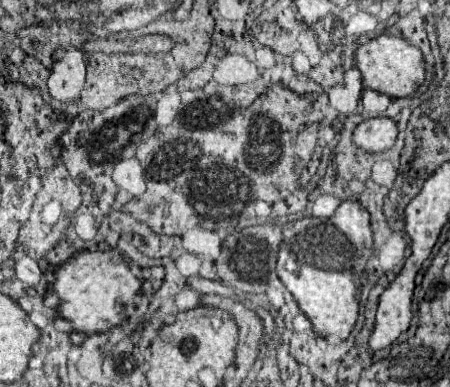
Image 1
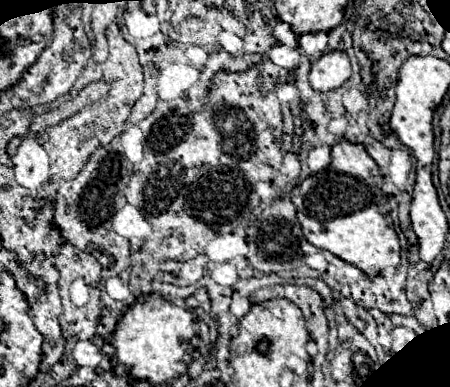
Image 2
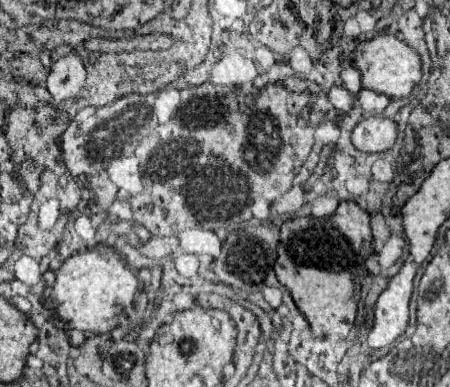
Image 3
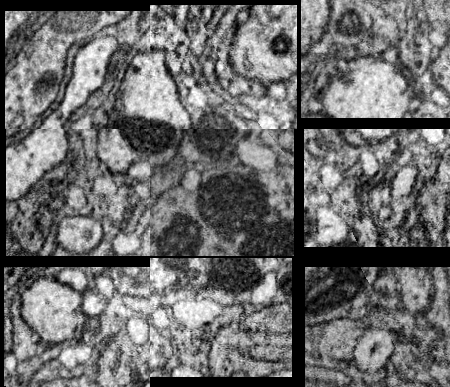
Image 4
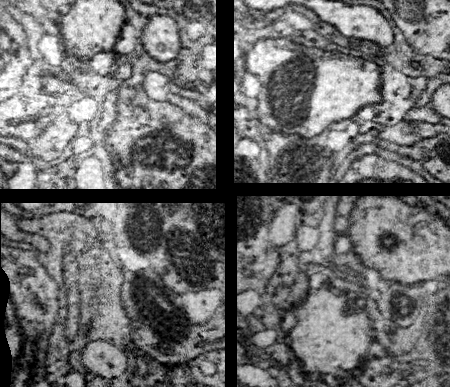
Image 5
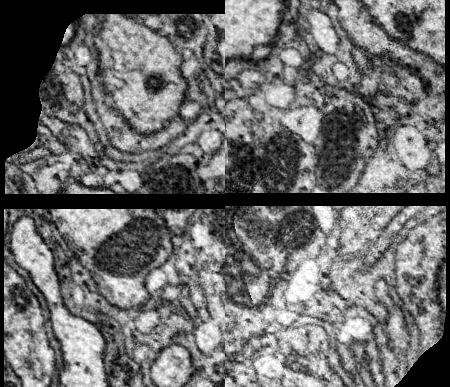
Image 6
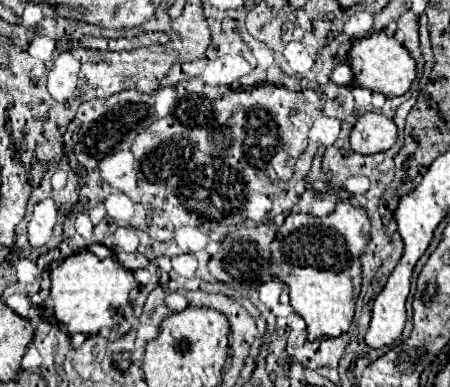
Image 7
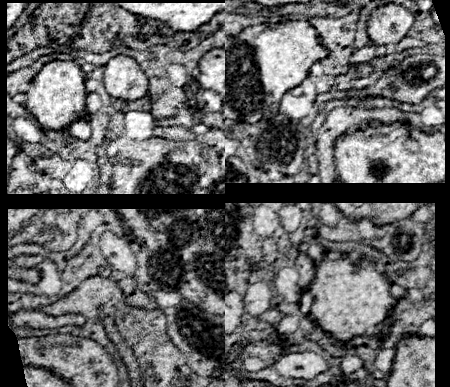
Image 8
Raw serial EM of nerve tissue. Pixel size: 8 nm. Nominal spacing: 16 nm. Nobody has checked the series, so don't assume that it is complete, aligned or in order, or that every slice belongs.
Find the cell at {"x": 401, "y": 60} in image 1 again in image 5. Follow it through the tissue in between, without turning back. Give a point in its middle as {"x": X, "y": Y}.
{"x": 96, "y": 19}

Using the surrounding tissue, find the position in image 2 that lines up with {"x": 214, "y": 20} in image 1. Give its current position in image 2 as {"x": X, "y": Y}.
{"x": 134, "y": 45}

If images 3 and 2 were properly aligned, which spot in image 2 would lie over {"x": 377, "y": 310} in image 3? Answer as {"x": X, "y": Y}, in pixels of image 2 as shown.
{"x": 414, "y": 226}

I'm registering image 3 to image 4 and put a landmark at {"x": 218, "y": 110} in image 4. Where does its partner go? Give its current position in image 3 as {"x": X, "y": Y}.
{"x": 249, "y": 287}

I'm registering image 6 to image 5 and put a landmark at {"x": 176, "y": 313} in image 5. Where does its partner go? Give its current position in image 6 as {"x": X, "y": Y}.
{"x": 326, "y": 132}

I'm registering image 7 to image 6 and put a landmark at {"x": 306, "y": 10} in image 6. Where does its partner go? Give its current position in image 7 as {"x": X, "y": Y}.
{"x": 40, "y": 248}

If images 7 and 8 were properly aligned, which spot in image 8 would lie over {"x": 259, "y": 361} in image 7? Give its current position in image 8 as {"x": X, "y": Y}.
{"x": 365, "y": 92}

